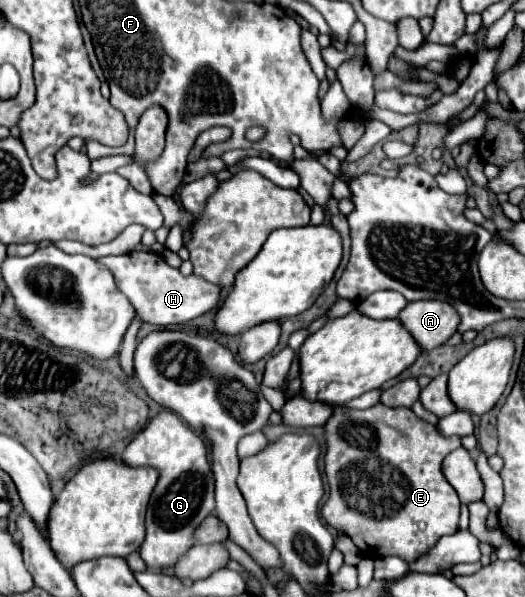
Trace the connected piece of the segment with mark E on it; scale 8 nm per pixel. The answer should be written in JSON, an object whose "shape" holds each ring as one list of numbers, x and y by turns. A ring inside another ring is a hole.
{"shape":[[377,404,373,408,367,410,351,410,345,406,335,406,333,408,333,416,325,422,325,444,327,444,327,452,325,452,325,474,329,480,329,498,321,508,321,516,325,518,325,522,341,534,347,534,355,546,361,550,363,556,369,558,383,558,383,556,399,556,401,560,405,560,407,564,411,564,413,560,417,560,417,556,423,556,425,552,429,552,429,548,433,548,433,544,437,544,437,540,445,534,453,534,459,530,459,496,455,492,455,488,445,480,443,472,441,472,441,462,443,458,457,450,461,446,461,438,459,436,441,436,437,432,437,428,421,418,417,418,413,414,413,410,409,408,387,408,383,404],[365,432,371,434,371,438,365,440],[337,456,361,456,347,462,345,466,337,464],[369,456,381,456,381,468,385,468,385,464,389,468,393,468,391,472,391,480,389,480,389,496,381,496,379,490,383,490,383,480,379,480,377,472,371,474,371,466,369,466],[395,468,403,470,403,480,393,480,395,476]]}

